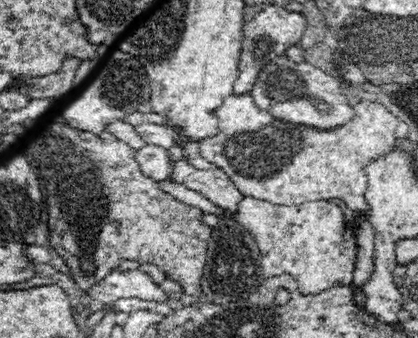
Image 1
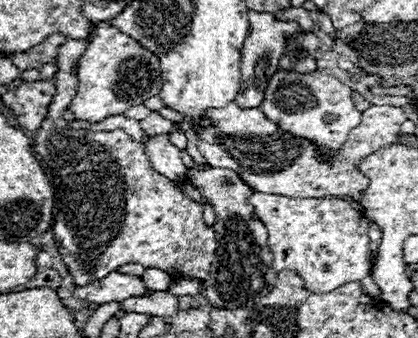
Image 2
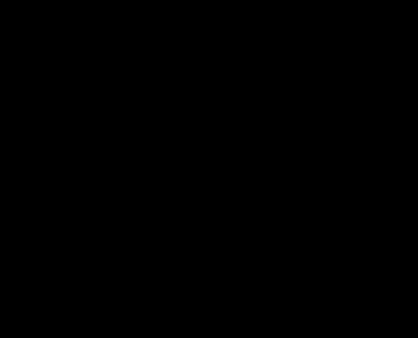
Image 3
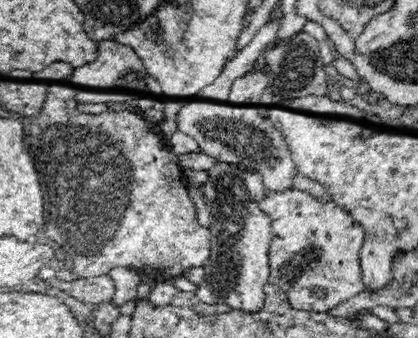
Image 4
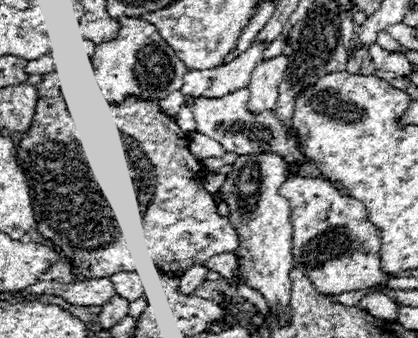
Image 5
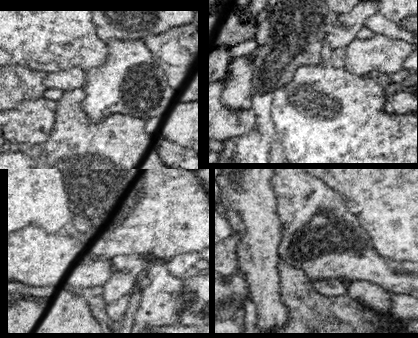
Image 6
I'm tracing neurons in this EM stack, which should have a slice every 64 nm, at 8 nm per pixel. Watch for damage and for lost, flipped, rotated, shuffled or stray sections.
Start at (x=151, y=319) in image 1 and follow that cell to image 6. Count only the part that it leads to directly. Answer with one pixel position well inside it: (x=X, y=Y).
(x=117, y=311)

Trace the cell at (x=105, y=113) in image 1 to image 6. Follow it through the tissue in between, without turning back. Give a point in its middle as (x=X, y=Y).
(x=131, y=84)

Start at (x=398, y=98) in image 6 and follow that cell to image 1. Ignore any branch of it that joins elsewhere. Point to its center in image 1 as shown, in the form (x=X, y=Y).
(x=267, y=159)

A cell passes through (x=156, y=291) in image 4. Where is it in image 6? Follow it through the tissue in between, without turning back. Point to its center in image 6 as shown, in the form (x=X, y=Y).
(x=182, y=263)

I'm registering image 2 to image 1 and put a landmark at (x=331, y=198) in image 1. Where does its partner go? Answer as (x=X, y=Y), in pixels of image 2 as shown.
(x=336, y=196)

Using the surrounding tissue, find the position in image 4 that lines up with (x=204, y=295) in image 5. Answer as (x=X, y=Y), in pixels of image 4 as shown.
(x=180, y=303)

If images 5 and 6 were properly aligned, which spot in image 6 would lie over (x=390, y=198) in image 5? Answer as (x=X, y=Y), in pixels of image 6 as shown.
(x=369, y=192)

